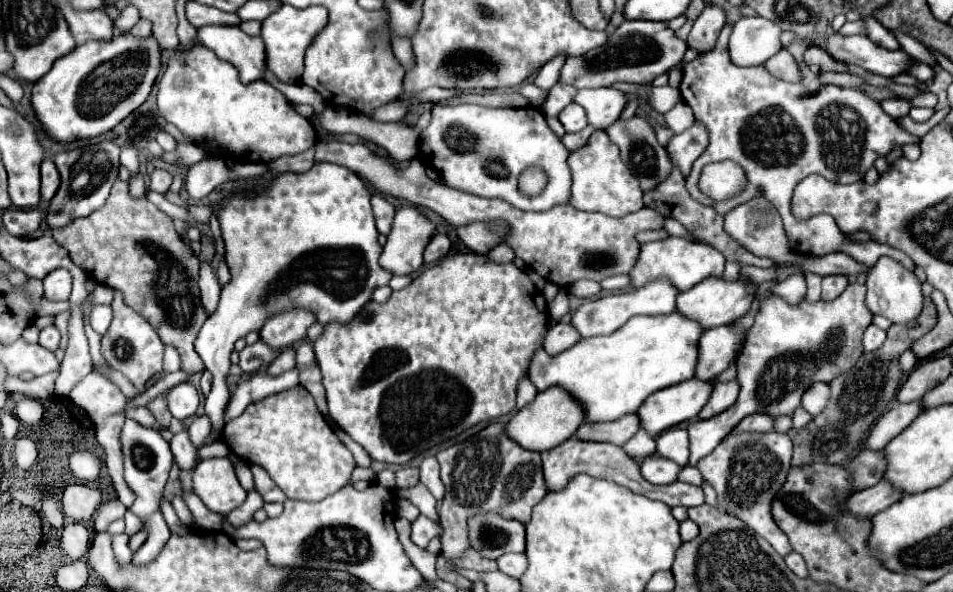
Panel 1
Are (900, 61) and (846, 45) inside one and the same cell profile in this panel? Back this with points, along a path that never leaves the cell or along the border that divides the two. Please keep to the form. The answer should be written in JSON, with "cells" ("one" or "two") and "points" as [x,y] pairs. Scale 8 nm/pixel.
{"cells":"one","points":[[872,55]]}

